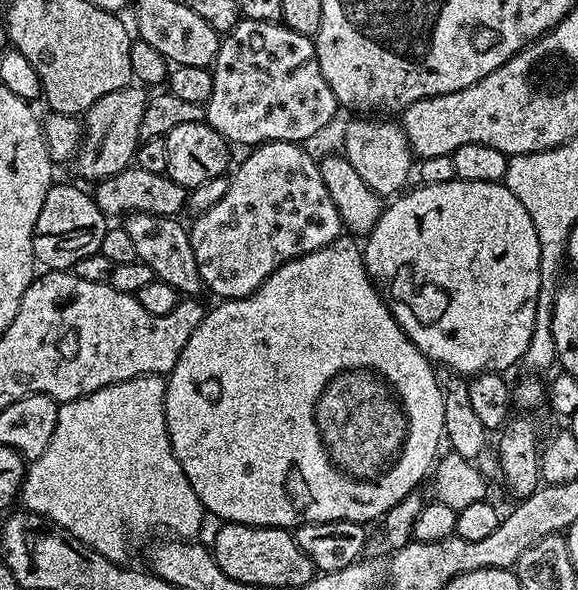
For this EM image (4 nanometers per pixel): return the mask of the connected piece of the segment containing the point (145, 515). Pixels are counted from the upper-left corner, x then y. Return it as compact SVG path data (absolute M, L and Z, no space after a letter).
M139 375L129 381L114 383L108 387L102 387L80 399L74 399L68 403L59 404L57 413L57 429L53 429L53 437L49 437L49 445L45 445L45 453L41 457L30 460L23 476L23 489L21 492L21 503L32 515L40 515L42 519L48 519L50 523L57 524L65 529L73 537L77 537L82 543L88 543L97 553L101 553L109 561L120 565L128 562L134 551L139 551L152 537L159 537L166 533L171 537L178 537L184 541L190 540L203 527L203 515L205 508L203 502L193 493L193 485L189 485L189 477L181 469L177 457L171 448L167 422L165 421L165 393L167 392L167 380L161 375Z

